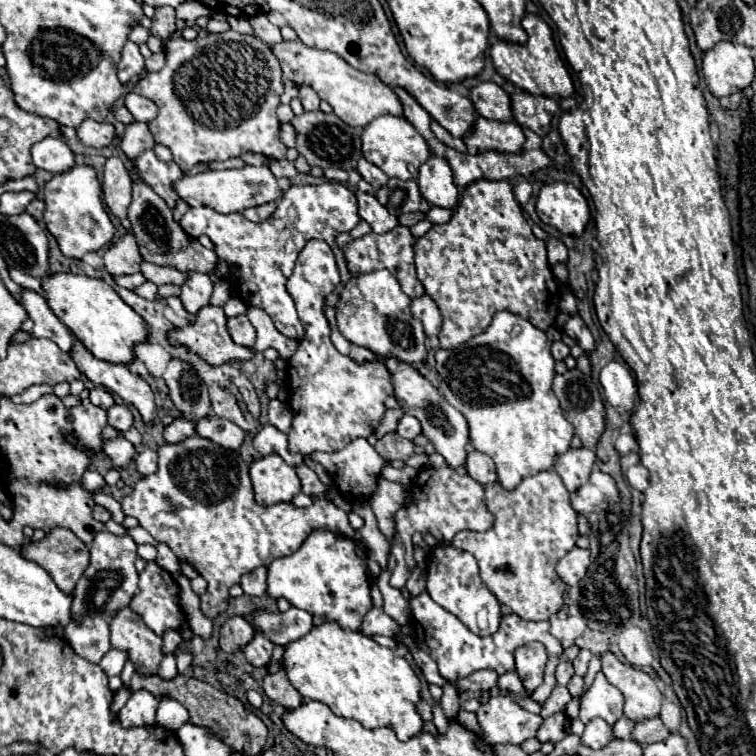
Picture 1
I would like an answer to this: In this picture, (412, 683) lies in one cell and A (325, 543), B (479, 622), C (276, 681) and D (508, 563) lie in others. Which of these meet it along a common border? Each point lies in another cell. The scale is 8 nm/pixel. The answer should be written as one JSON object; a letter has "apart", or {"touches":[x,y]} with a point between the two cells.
{"A":{"touches":[341,627]},"B":"apart","C":{"touches":[291,682]},"D":"apart"}

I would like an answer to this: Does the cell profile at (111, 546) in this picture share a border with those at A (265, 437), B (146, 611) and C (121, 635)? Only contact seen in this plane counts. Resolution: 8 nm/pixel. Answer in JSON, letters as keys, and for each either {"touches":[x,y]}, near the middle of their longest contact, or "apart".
{"A":"apart","B":{"touches":[138,590]},"C":{"touches":[110,623]}}

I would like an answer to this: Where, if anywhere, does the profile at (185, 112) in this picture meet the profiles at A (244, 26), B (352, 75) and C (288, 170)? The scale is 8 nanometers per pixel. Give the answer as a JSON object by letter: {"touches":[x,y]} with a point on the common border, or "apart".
{"A":{"touches":[240,33]},"B":{"touches":[279,62]},"C":{"touches":[277,159]}}

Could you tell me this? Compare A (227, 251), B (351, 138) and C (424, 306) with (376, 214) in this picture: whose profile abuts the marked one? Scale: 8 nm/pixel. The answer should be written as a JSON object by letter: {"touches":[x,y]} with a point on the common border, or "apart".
{"A":{"touches":[357,205]},"B":"apart","C":"apart"}

